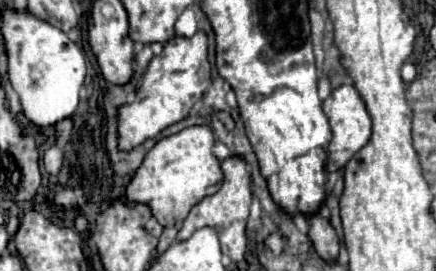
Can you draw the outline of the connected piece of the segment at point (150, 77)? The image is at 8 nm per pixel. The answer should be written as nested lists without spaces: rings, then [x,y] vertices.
[[[197,32],[193,38],[171,38],[165,44],[163,54],[155,56],[149,62],[149,68],[143,76],[143,82],[137,90],[137,98],[131,104],[117,108],[117,132],[119,132],[119,150],[129,152],[135,146],[143,144],[149,138],[155,138],[161,130],[171,124],[185,120],[211,84],[211,66],[207,60],[207,36]]]

